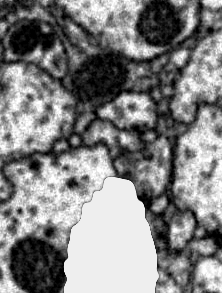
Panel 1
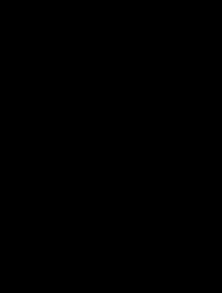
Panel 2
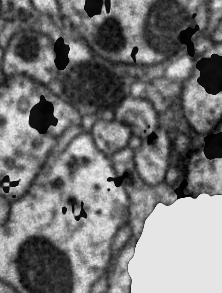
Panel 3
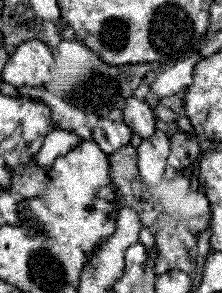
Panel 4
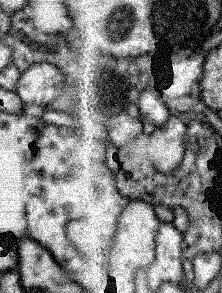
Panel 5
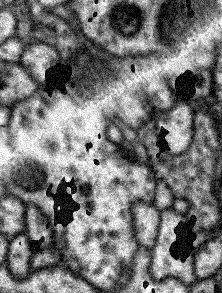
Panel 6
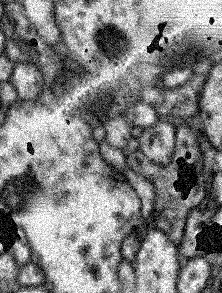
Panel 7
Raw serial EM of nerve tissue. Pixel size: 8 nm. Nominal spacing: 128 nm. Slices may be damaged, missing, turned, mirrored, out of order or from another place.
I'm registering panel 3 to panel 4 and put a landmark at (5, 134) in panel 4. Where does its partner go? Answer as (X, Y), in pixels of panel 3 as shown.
(4, 135)

